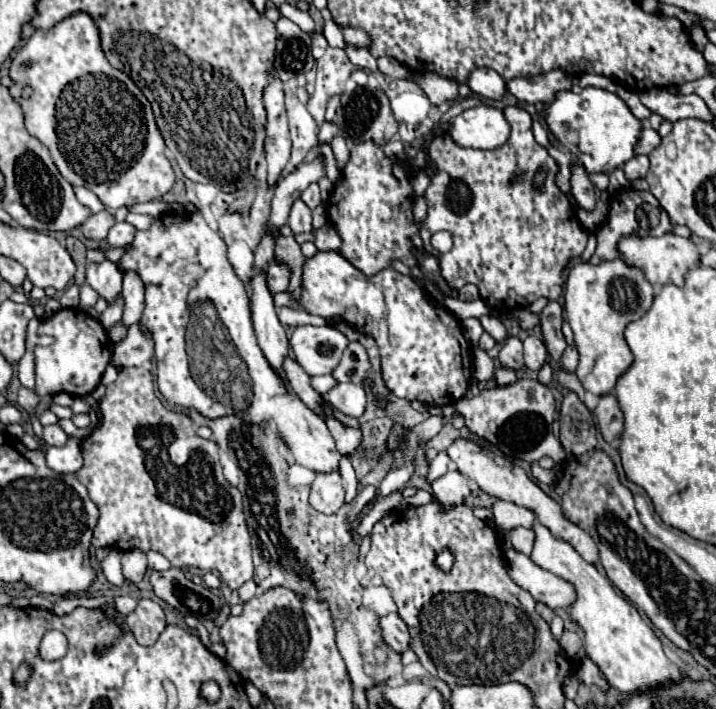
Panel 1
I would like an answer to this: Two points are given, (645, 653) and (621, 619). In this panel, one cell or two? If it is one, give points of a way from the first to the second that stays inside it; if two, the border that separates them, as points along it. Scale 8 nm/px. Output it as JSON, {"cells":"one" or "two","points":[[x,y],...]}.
{"cells":"one","points":[[630,634]]}

